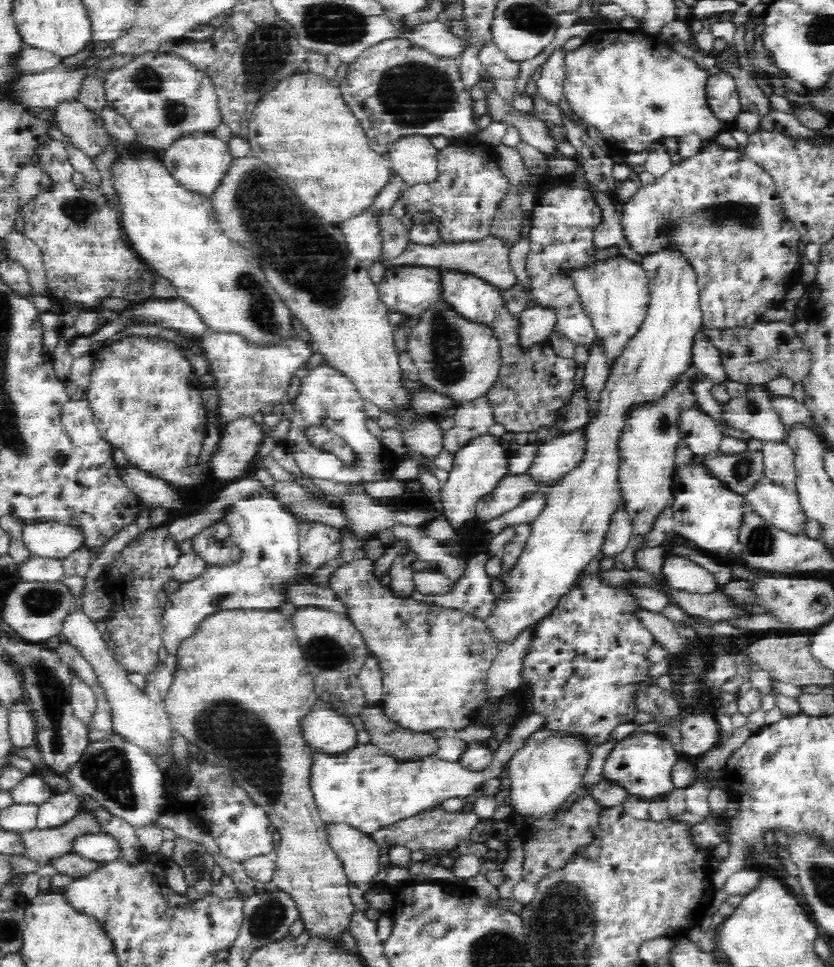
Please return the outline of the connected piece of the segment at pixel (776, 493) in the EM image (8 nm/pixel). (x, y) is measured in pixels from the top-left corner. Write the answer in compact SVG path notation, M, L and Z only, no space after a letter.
M762 476L745 497L746 507L773 526L791 534L804 534L808 522L798 494Z

